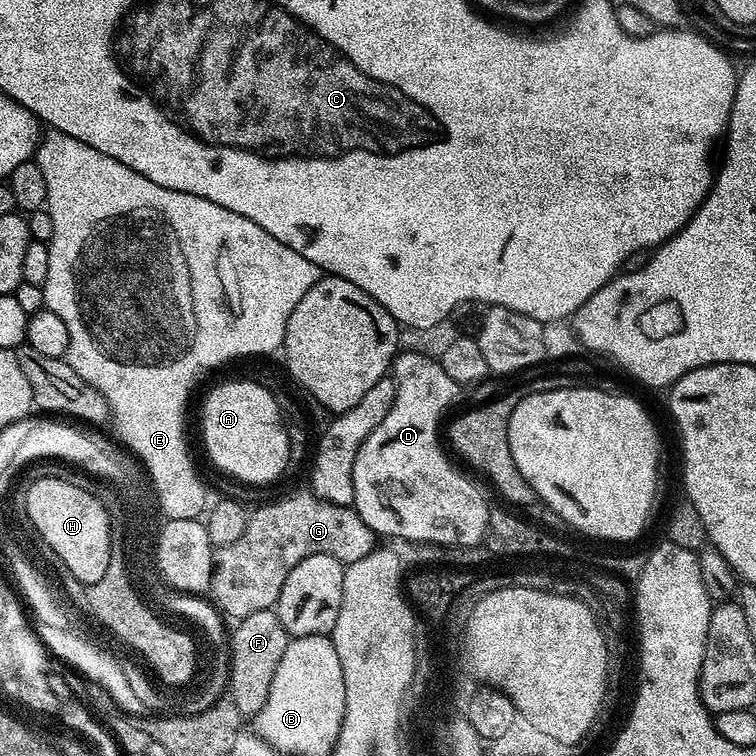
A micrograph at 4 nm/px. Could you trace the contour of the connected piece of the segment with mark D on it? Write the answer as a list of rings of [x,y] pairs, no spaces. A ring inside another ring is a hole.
[[[409,350],[401,351],[396,359],[392,361],[390,375],[396,382],[394,406],[390,406],[390,414],[386,414],[386,418],[382,418],[382,422],[378,422],[378,426],[374,426],[370,438],[366,438],[366,442],[362,442],[362,446],[358,450],[358,458],[354,458],[354,498],[352,499],[352,504],[356,509],[356,513],[362,518],[362,522],[366,522],[366,526],[370,526],[370,530],[375,532],[377,537],[380,538],[386,536],[385,538],[408,539],[420,543],[436,544],[439,546],[456,545],[458,547],[474,546],[481,543],[487,534],[490,504],[484,501],[484,496],[480,493],[479,486],[474,481],[467,480],[448,461],[449,453],[447,451],[444,453],[440,449],[440,440],[442,444],[442,421],[445,419],[444,411],[451,406],[452,399],[455,398],[456,392],[458,392],[458,386],[454,382],[454,378],[450,378],[450,374],[446,374],[446,370],[442,370],[439,359],[430,357],[426,353]],[[452,504],[456,504],[456,512],[432,512],[432,508],[452,508]]]

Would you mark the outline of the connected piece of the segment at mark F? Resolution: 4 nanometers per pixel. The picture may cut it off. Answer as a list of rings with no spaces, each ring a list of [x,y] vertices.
[[[271,608],[242,618],[235,627],[230,632],[230,697],[241,717],[252,718],[266,702],[274,670],[278,670],[278,662],[286,654],[290,637]]]

